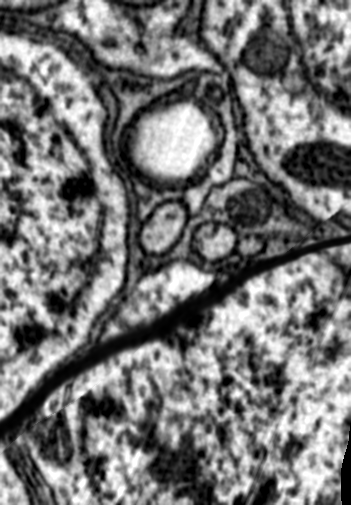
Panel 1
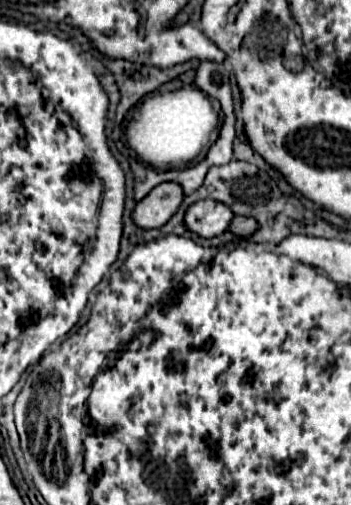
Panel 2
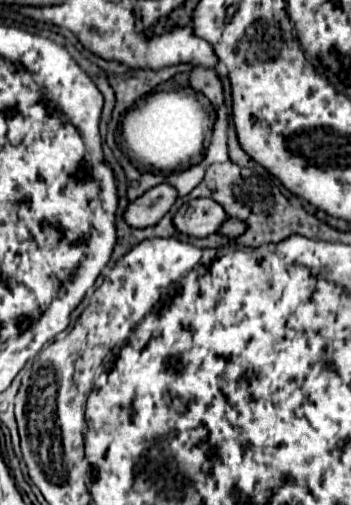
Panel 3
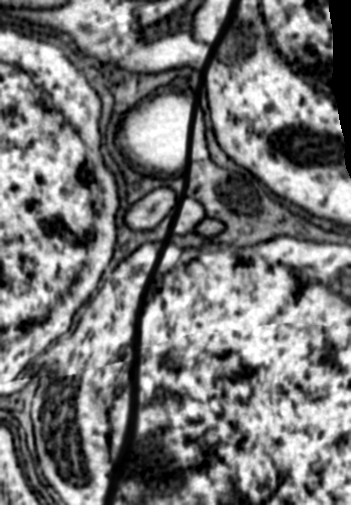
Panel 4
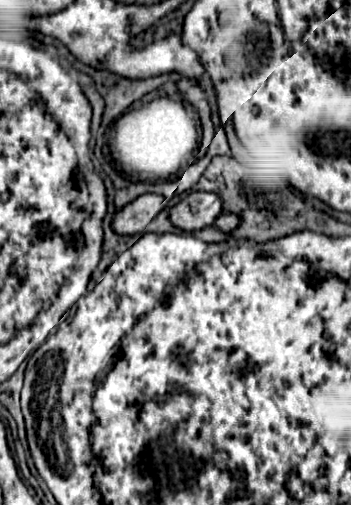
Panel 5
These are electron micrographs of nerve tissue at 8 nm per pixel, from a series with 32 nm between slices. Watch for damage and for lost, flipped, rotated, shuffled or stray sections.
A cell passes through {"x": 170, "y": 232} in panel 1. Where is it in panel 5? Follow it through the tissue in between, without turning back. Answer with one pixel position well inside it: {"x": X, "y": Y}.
{"x": 134, "y": 220}

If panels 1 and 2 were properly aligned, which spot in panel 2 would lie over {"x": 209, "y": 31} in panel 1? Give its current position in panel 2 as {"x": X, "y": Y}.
{"x": 214, "y": 19}

